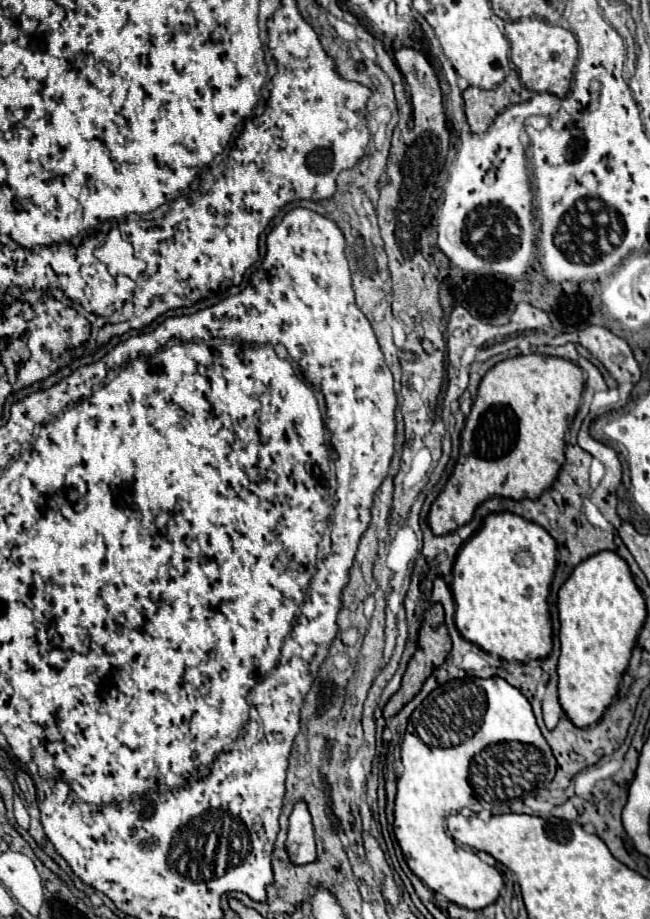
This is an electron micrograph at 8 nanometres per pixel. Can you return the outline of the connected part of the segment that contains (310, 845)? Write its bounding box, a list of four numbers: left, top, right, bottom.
[285,803,317,865]

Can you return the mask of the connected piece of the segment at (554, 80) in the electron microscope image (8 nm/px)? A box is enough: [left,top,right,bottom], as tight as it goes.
[505,19,579,97]

